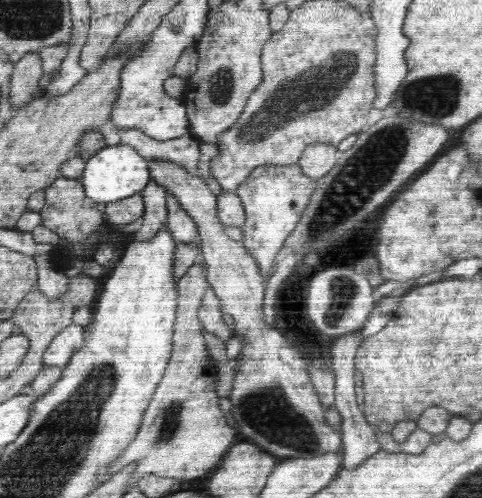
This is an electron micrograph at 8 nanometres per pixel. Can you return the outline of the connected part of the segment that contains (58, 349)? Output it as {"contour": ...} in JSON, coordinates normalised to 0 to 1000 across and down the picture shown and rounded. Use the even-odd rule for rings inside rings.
{"contour":[[[158,651],[141,653],[114,673],[106,693],[89,709],[91,733],[133,739],[154,709],[170,701],[174,687],[176,659]]]}

